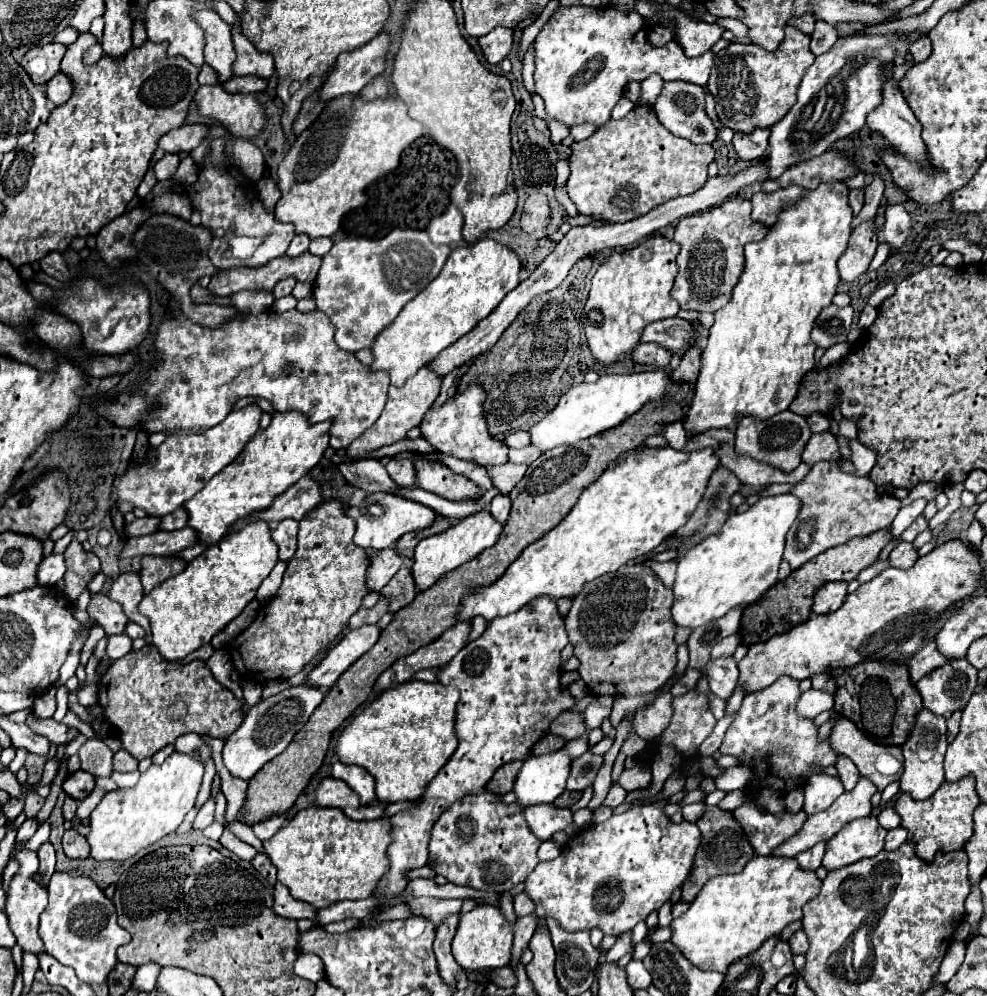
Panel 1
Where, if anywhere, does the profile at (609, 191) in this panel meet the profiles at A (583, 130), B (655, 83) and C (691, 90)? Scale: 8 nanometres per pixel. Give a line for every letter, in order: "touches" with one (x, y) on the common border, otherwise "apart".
A: touches (587, 137)
B: touches (645, 105)
C: touches (674, 134)

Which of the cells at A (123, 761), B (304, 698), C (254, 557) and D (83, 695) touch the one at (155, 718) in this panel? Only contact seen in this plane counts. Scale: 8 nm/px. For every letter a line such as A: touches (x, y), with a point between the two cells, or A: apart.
A: touches (130, 753)
B: touches (238, 726)
C: touches (161, 655)
D: touches (97, 693)

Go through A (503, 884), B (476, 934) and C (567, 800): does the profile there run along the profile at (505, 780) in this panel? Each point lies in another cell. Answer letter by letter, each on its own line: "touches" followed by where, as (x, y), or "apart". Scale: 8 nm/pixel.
A: touches (492, 791)
B: apart
C: apart

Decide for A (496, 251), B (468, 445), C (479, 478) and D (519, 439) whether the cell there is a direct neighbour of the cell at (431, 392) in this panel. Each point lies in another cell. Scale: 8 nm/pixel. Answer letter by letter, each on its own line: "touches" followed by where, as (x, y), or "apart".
A: touches (407, 379)
B: touches (424, 416)
C: apart
D: apart

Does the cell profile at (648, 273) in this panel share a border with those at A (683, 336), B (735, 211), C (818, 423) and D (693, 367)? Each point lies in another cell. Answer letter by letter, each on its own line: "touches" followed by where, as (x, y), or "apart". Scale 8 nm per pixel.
A: touches (650, 322)
B: touches (676, 274)
C: apart
D: apart

